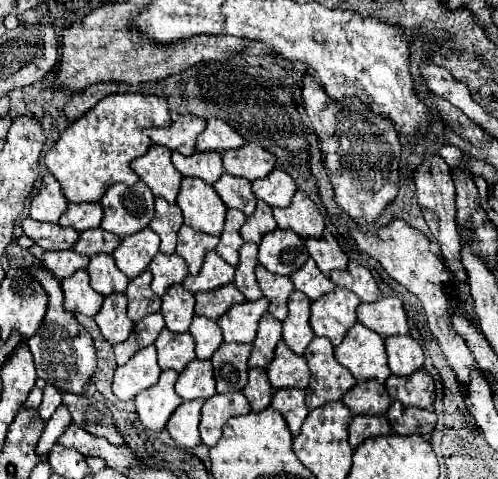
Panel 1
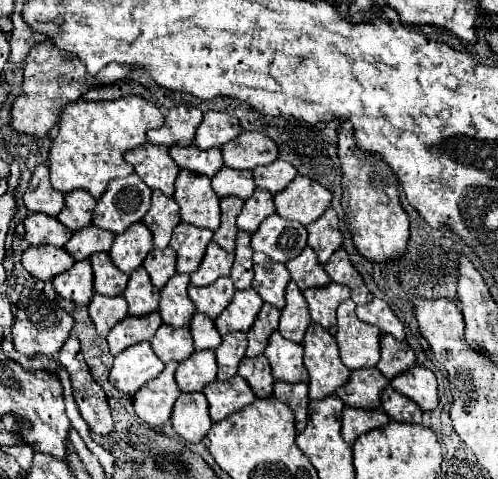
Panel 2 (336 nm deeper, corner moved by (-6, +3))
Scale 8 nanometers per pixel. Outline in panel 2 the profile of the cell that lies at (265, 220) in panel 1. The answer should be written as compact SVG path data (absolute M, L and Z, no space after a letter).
M256 189L254 195L244 201L244 207L238 215L238 229L254 233L258 225L272 213L276 213L274 195L266 189Z

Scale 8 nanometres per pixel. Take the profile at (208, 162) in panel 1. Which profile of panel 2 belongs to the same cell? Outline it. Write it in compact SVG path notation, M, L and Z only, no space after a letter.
M172 145L170 147L170 157L176 161L178 167L194 171L194 173L208 175L208 177L218 173L218 169L224 165L220 147L212 147L212 149L202 151L196 145L190 145L190 147Z

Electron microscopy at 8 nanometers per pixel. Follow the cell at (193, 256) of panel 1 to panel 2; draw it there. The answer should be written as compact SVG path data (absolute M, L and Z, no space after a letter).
M180 223L170 239L170 247L176 251L176 271L194 273L200 267L206 245L212 239L212 231L200 229L188 223Z

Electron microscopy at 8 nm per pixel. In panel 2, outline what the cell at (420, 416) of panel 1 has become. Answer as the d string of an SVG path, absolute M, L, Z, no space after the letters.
M390 385L380 393L382 409L394 419L394 421L406 421L406 423L422 423L422 411L414 401L394 391Z

